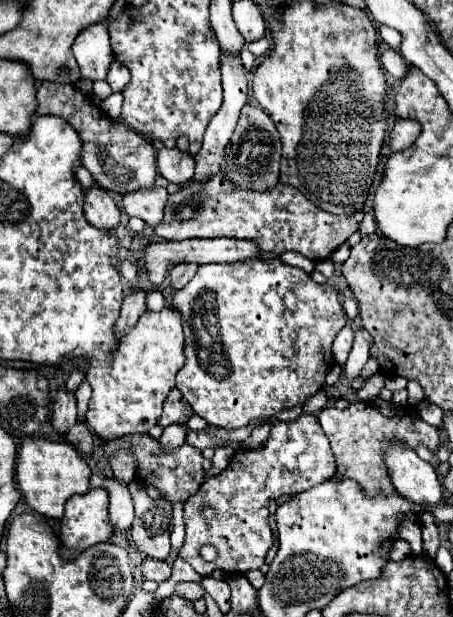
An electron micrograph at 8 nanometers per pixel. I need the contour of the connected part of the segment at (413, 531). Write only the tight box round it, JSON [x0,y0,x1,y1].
[399,514,423,554]

